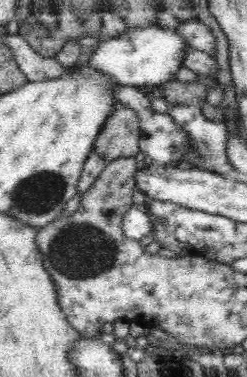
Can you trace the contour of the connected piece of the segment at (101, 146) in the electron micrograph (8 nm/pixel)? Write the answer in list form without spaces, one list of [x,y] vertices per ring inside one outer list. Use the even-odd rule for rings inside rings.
[[[118,105],[102,125],[94,143],[95,154],[107,162],[134,157],[140,152],[141,126],[134,109]]]

